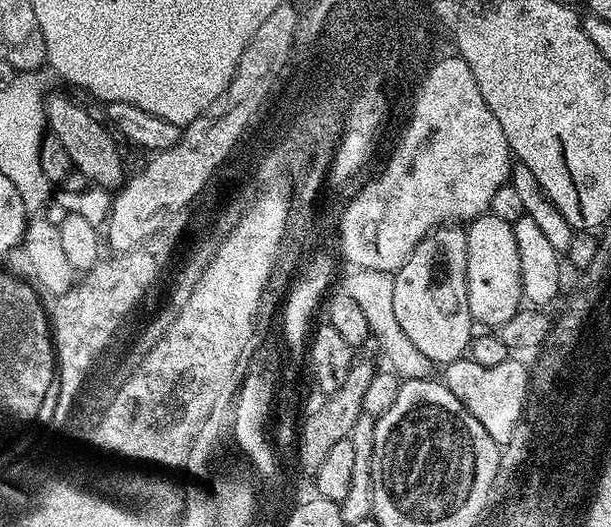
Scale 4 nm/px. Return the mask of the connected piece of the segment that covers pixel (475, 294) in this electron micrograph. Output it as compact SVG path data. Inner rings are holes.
M492 214L478 215L465 228L468 241L468 309L475 324L500 329L523 306L520 253L516 249L514 224Z

